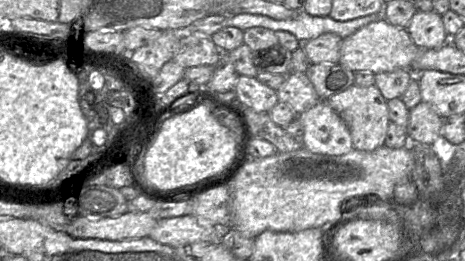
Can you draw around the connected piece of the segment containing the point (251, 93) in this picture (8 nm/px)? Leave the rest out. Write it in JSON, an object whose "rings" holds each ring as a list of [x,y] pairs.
{"rings":[[[239,76],[234,90],[240,105],[256,112],[269,112],[279,102],[277,91],[264,85],[256,77]]]}

